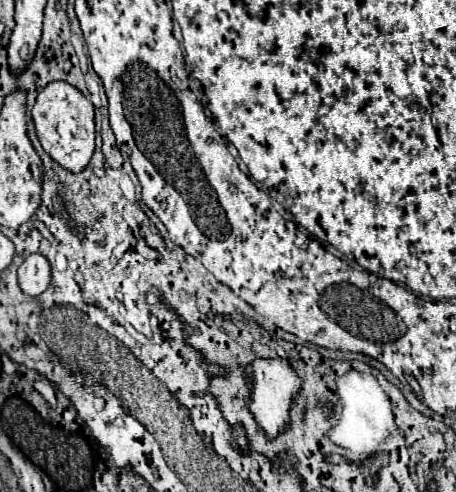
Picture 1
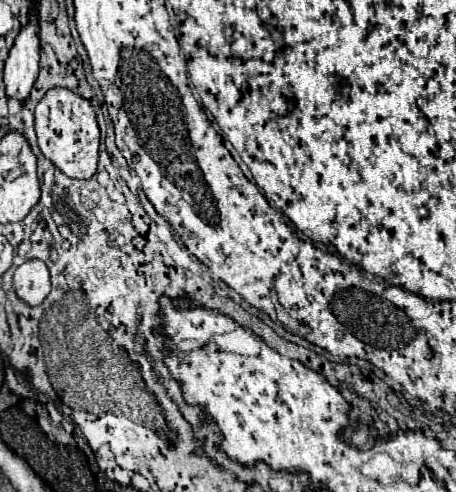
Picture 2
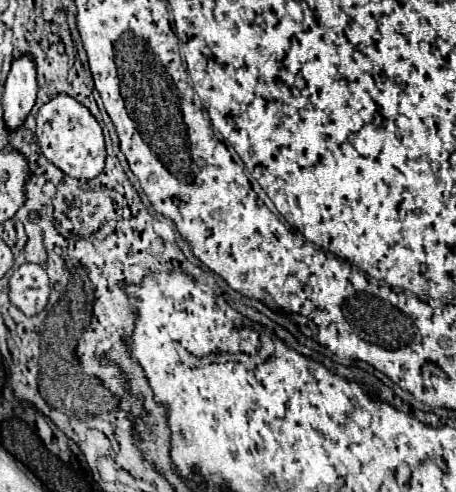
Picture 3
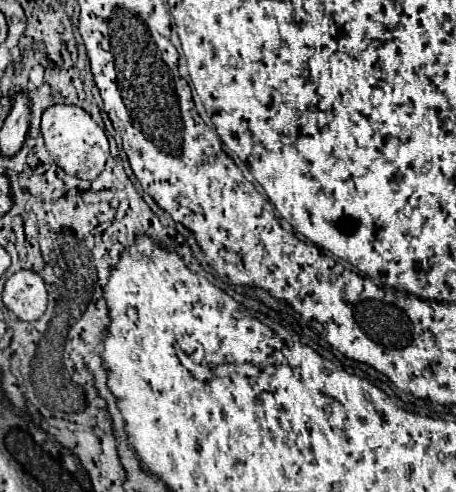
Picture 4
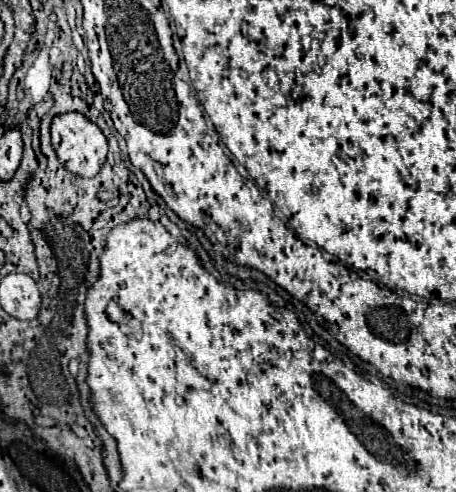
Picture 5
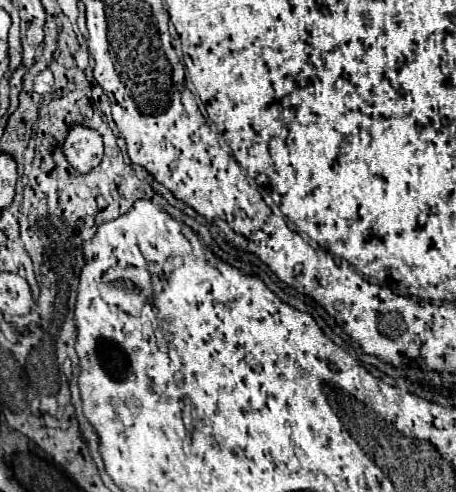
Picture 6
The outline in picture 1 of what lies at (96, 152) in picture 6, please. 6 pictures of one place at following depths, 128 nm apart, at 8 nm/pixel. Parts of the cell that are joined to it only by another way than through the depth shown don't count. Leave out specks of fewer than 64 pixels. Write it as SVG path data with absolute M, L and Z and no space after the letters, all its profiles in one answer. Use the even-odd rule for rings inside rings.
M50 82L36 98L32 108L32 120L36 124L36 134L42 142L46 154L56 160L62 168L78 174L82 172L94 154L94 104L82 96L80 90L68 82Z

